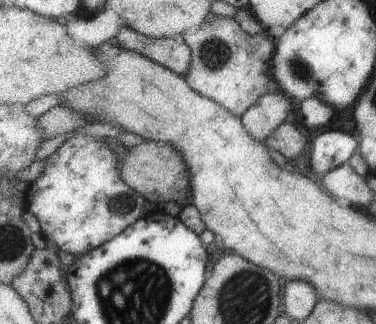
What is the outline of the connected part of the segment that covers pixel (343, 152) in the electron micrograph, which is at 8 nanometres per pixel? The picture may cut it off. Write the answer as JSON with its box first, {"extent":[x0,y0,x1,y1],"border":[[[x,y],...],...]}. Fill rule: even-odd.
{"extent":[310,130,360,174],"border":[[[329,130],[319,133],[312,141],[310,164],[317,174],[327,174],[338,166],[347,163],[347,160],[360,148],[360,137],[347,134],[341,130]]]}

